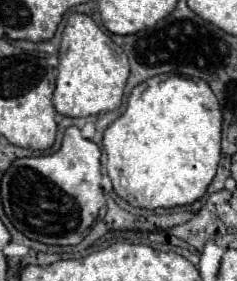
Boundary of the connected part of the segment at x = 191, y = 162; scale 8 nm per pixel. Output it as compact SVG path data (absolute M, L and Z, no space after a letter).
M155 76L133 88L125 112L107 126L103 134L103 152L107 154L107 174L117 194L127 198L135 208L173 208L199 200L215 178L221 152L221 108L203 80L181 76Z

